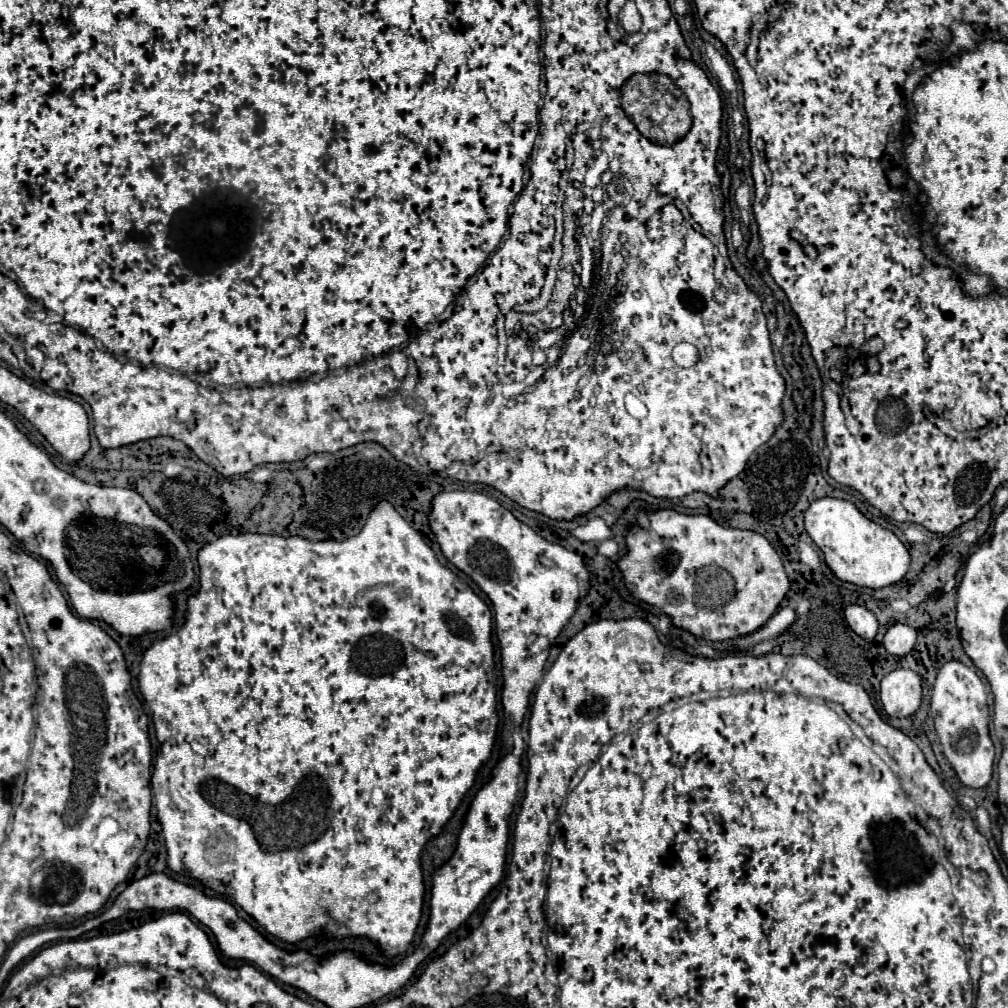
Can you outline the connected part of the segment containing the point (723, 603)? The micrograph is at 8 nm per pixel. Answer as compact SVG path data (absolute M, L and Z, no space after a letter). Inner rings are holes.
M658 510L646 516L650 520L650 530L642 530L638 526L630 528L626 536L628 552L618 562L624 582L636 598L658 606L672 618L674 626L714 642L750 634L768 622L782 598L785 598L790 582L780 556L762 534L724 528L710 516L702 514L686 516L674 510Z

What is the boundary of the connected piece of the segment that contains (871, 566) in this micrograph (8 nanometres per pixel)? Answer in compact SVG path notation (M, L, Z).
M820 498L810 504L804 516L806 532L824 552L830 570L844 582L866 588L884 588L900 582L910 566L910 554L900 538L866 518L852 502L838 498Z

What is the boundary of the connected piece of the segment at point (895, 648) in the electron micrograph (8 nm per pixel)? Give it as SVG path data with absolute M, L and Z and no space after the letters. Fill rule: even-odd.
M892 624L884 636L884 648L894 656L906 656L916 644L916 630L906 624Z

